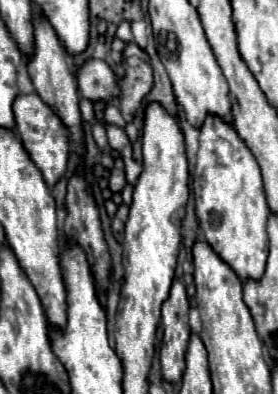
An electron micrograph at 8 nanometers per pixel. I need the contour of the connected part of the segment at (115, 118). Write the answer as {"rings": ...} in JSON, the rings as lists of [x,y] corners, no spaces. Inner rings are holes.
{"rings":[[[107,104],[103,120],[105,120],[105,124],[115,124],[115,126],[119,126],[119,128],[125,128],[125,124],[127,124],[127,122],[123,120],[123,116],[121,116],[119,108],[117,108],[117,106],[113,106],[113,104]]]}

